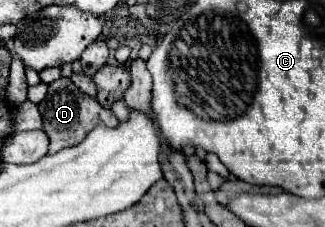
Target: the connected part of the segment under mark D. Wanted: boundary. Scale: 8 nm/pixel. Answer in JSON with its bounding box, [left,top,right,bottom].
[40,79,118,153]

